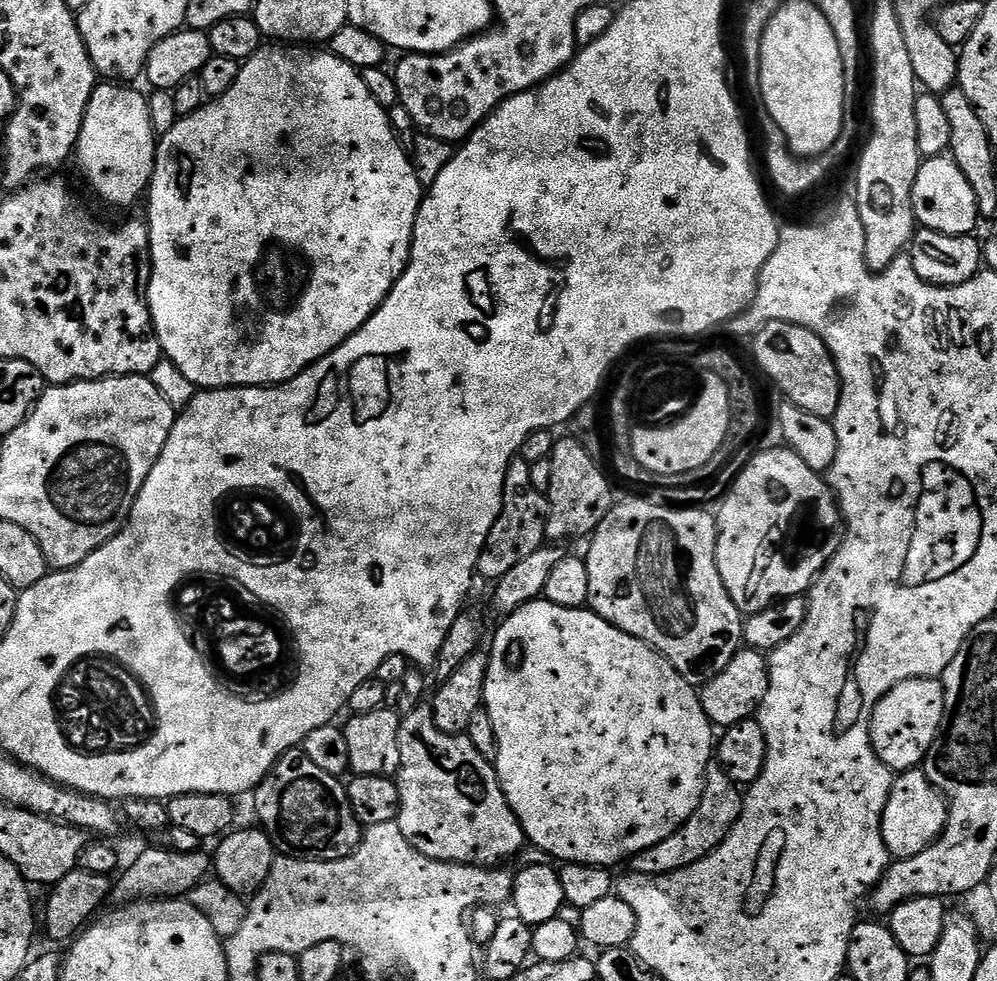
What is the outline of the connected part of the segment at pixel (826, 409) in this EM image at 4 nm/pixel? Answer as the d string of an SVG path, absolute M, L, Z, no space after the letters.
M770 320L755 333L752 342L757 366L776 383L787 403L810 410L818 418L835 417L840 401L840 375L826 342L822 342L818 333L785 320Z

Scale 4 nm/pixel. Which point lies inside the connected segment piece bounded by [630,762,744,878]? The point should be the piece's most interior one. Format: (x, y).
(722, 802)

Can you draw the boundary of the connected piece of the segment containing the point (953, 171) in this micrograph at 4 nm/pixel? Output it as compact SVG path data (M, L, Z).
M947 155L925 159L918 170L918 178L914 178L912 205L916 215L916 223L921 228L929 228L938 234L951 236L971 236L977 230L976 220L981 219L976 205L976 195L966 182L966 174Z

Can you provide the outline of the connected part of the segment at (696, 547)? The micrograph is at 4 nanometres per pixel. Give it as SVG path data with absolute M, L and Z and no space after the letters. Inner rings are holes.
M624 500L613 503L611 510L602 518L602 522L596 527L590 539L587 541L588 573L590 574L590 594L587 607L598 613L606 622L618 626L626 634L646 642L655 652L660 652L694 686L708 684L734 658L734 654L740 651L744 639L744 622L740 607L730 598L726 586L722 582L722 574L718 574L718 562L716 561L716 517L710 511L703 512L700 508L663 508L652 500Z

